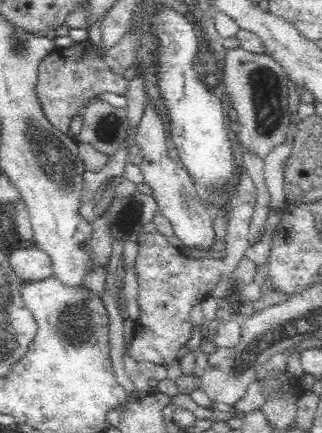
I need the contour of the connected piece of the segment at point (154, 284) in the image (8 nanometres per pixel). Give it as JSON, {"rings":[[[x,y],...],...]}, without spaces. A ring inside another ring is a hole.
{"rings":[[[241,163],[241,170],[237,176],[235,192],[228,200],[231,203],[231,214],[225,237],[223,258],[186,258],[179,248],[167,241],[167,237],[159,231],[143,233],[138,242],[138,256],[135,264],[135,276],[138,284],[138,303],[140,317],[136,322],[130,356],[135,361],[147,361],[159,366],[167,366],[175,361],[181,346],[187,344],[191,338],[193,323],[189,312],[193,306],[209,296],[209,292],[217,286],[222,277],[229,278],[231,272],[237,268],[238,262],[244,258],[249,234],[251,218],[255,214],[257,204],[257,189],[253,179],[245,166]]]}

